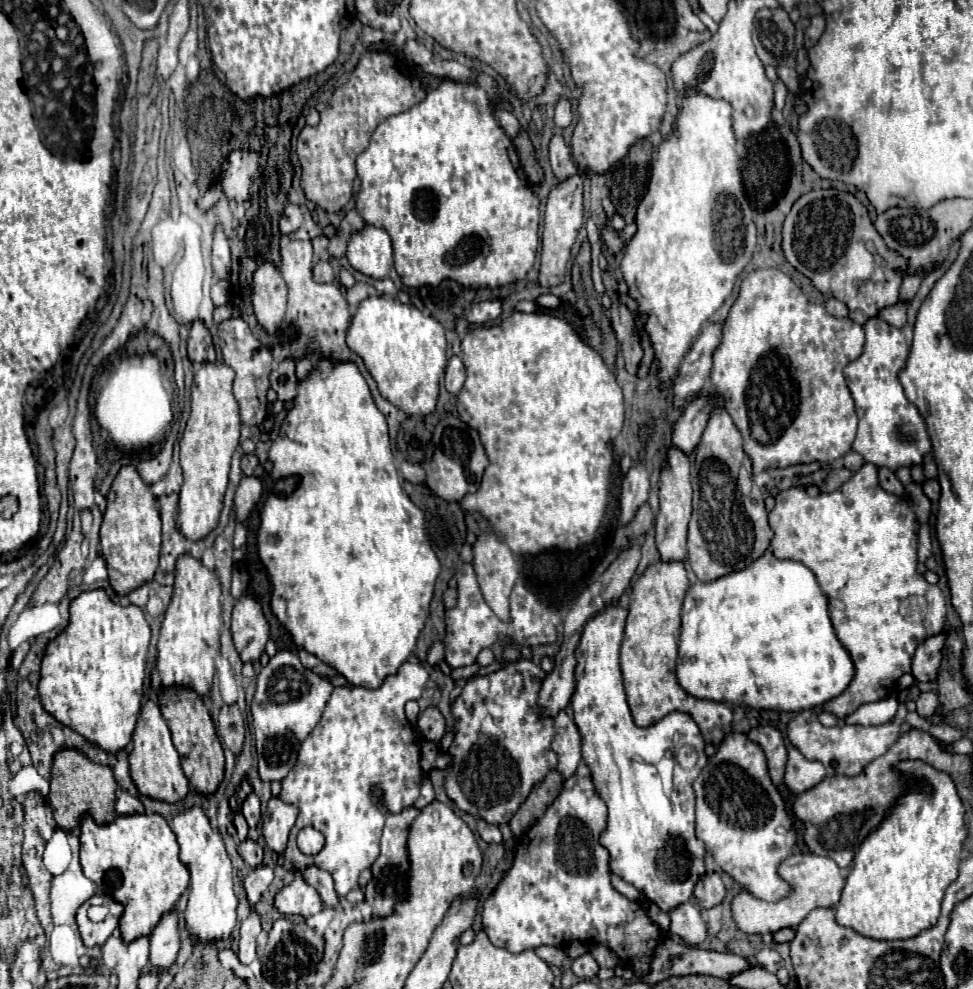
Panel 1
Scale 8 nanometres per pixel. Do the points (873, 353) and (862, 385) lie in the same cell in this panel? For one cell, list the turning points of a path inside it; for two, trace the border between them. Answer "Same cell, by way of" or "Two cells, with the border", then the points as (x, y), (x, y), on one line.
Same cell, by way of (873, 362)

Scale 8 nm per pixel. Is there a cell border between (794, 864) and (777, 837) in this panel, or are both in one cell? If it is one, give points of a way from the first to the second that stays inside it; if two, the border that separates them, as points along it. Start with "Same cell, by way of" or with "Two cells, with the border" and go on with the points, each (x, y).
Two cells, with the border (742, 888), (748, 890), (756, 898), (766, 902), (777, 902), (788, 896), (791, 888), (785, 880), (779, 877), (778, 866), (795, 849)

